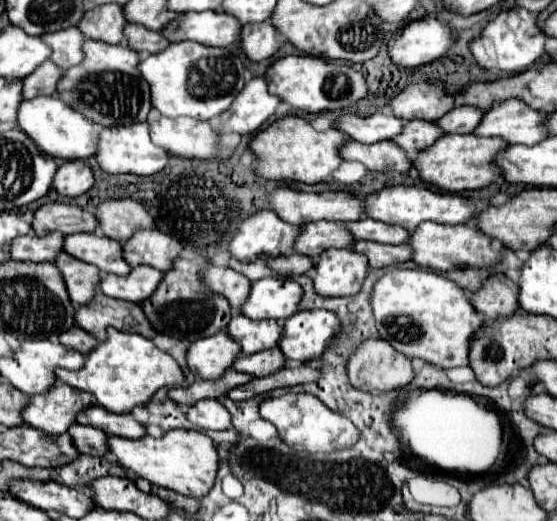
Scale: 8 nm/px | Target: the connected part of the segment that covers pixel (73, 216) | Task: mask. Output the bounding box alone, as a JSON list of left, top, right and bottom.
[32,204,96,236]

